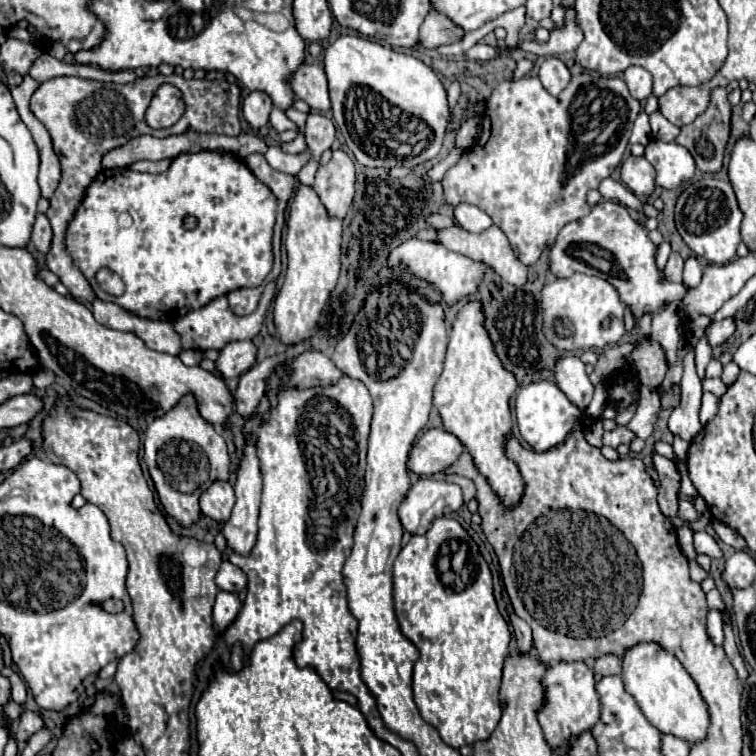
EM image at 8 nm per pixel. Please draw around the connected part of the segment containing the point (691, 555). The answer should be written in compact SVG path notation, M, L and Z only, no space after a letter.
M683 525L683 527L677 529L677 539L679 539L679 547L681 547L683 555L685 555L689 561L697 559L697 551L693 549L693 533L691 533L691 529L689 529L687 525Z

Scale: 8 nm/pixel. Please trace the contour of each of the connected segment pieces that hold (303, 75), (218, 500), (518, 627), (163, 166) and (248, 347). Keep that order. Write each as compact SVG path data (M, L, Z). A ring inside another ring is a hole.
M301 65L299 71L291 79L293 91L299 99L309 103L313 111L329 111L331 101L329 101L329 87L327 87L327 77L321 65Z
M215 481L199 499L203 515L217 523L227 523L235 505L235 491L225 481Z
M509 609L509 621L511 621L513 629L515 629L515 639L517 639L517 647L519 647L519 651L527 651L527 649L531 649L531 643L533 643L531 627L529 627L523 619L519 619L519 617L515 615L515 611L511 611L511 609Z
M161 159L161 161L135 161L129 165L129 169L135 171L145 171L145 173L163 173L171 165L171 159Z
M235 341L219 351L217 369L225 379L233 379L249 371L255 365L255 359L257 347L253 345L253 341Z

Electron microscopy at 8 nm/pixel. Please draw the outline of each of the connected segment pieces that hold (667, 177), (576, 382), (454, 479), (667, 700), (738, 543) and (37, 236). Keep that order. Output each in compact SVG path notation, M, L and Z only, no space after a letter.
M651 141L645 147L645 159L655 167L655 183L663 189L675 189L679 183L695 175L691 153L677 143Z
M567 355L557 361L555 381L559 389L567 395L571 403L575 403L581 411L585 411L593 397L593 383L585 373L585 363L579 357Z
M449 475L449 477L445 477L445 479L451 481L451 483L457 483L457 485L463 489L463 501L465 501L465 503L469 503L469 501L475 497L475 485L473 485L471 479L461 477L461 475Z
M657 643L635 645L623 655L623 683L639 703L647 721L663 735L675 735L689 743L699 743L699 739L707 737L711 715L707 711L707 703L703 703L703 697L699 695L697 683L679 659L663 651Z
M713 519L713 529L715 529L715 533L719 535L719 539L723 543L727 543L727 545L731 545L735 549L743 549L743 537L733 527L729 527L729 525Z
M37 215L37 221L35 221L35 227L33 227L33 235L31 235L31 243L41 251L41 253L47 253L51 249L51 223L45 215Z

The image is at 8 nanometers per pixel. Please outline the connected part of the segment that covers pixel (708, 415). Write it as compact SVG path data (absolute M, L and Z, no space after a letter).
M703 393L701 413L699 413L699 417L701 417L701 423L703 423L703 425L707 425L707 421L715 417L715 413L717 413L717 403L719 403L719 399L717 399L717 397L713 397L711 393Z

